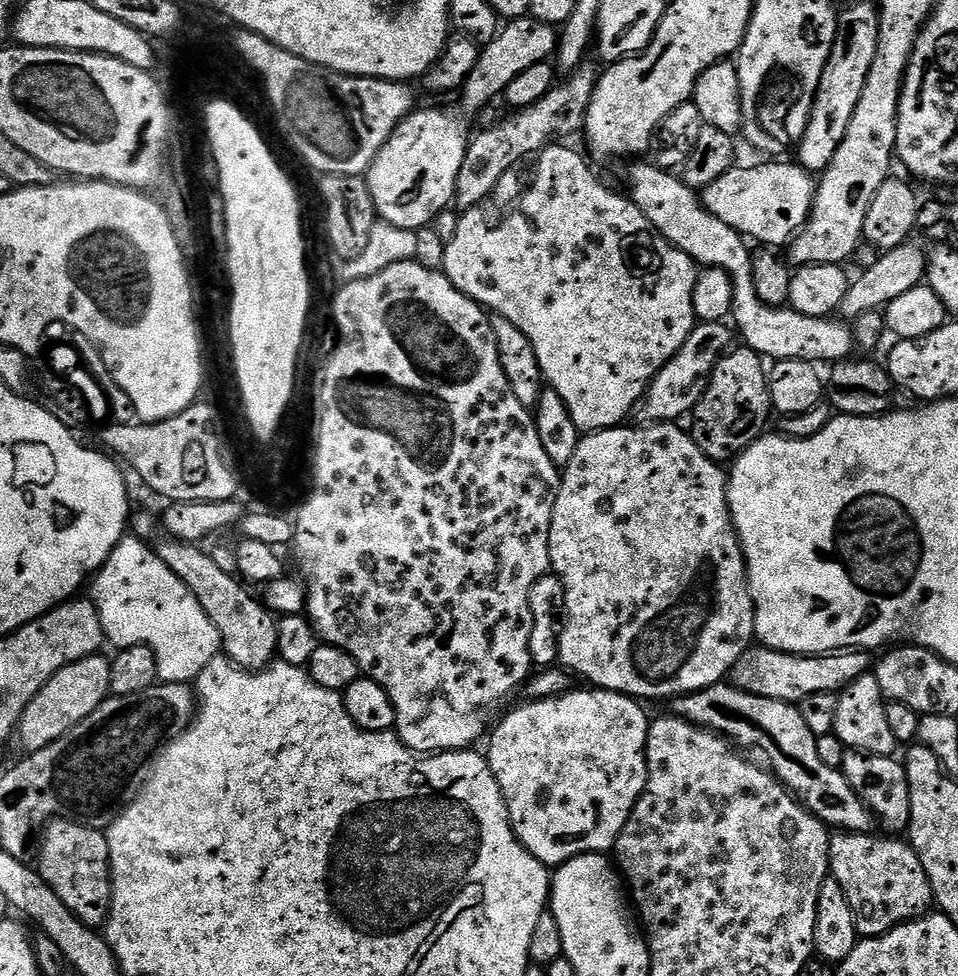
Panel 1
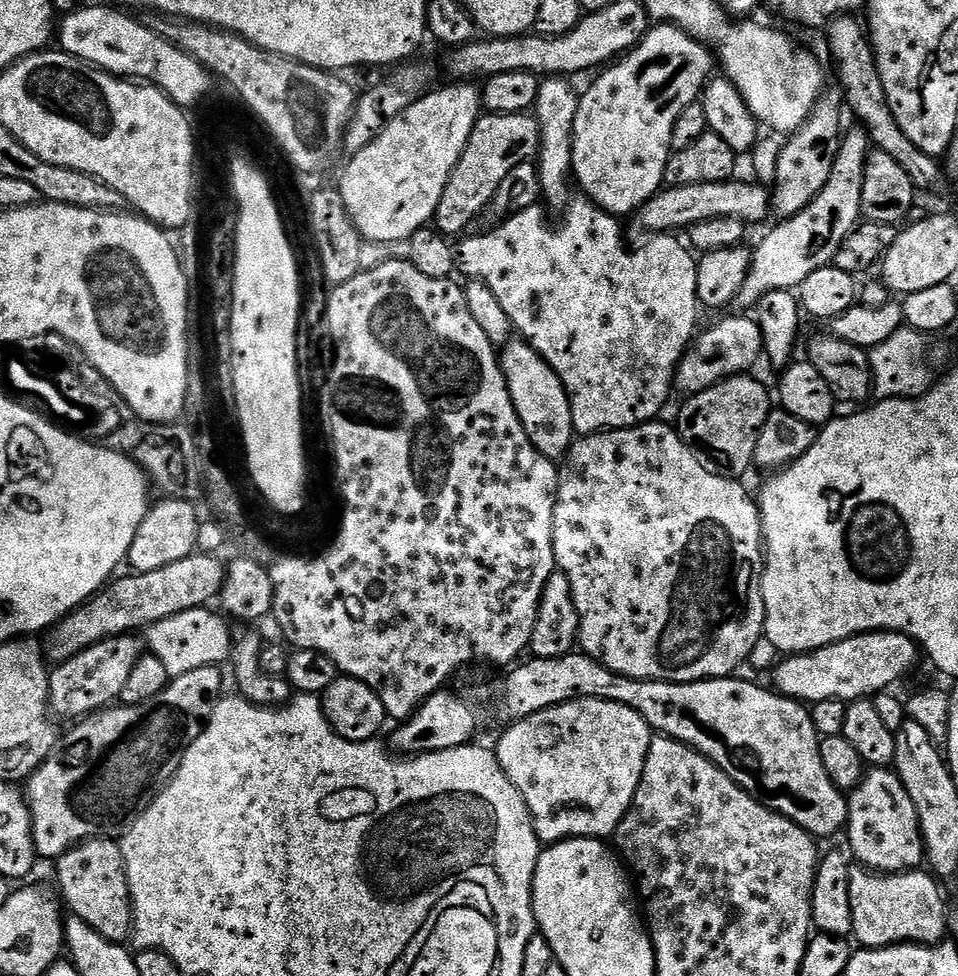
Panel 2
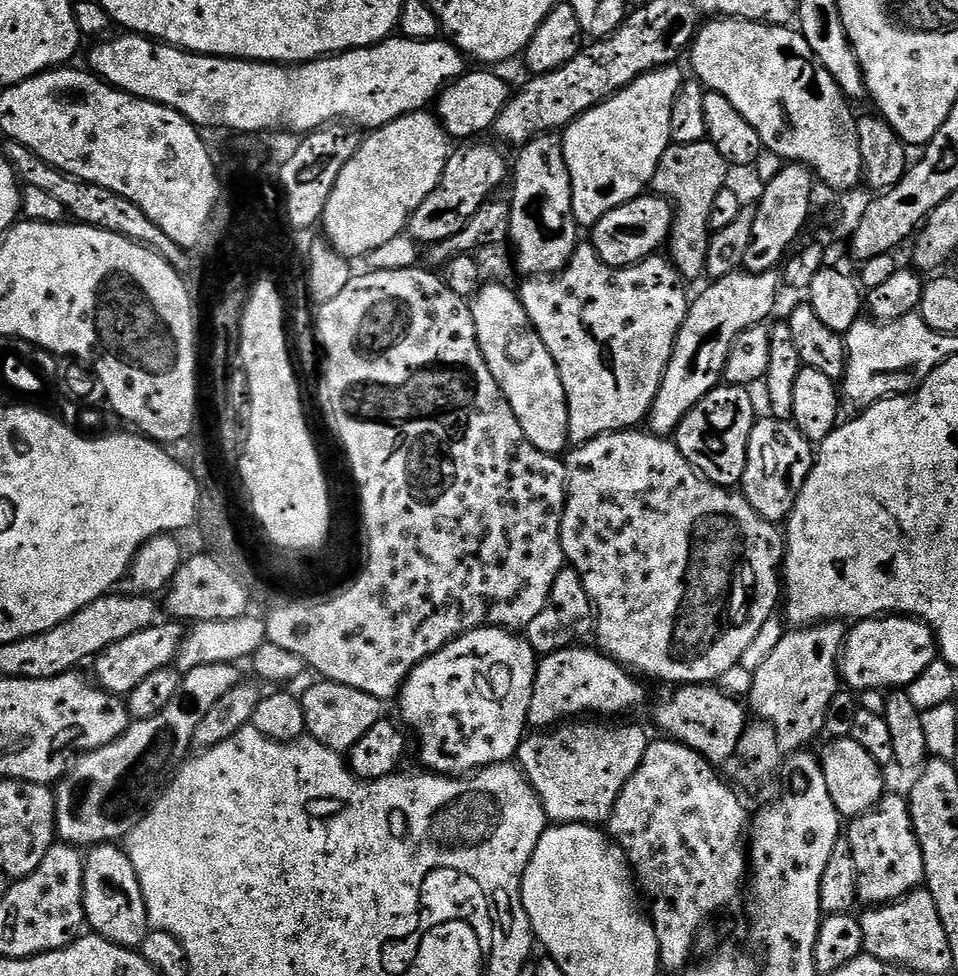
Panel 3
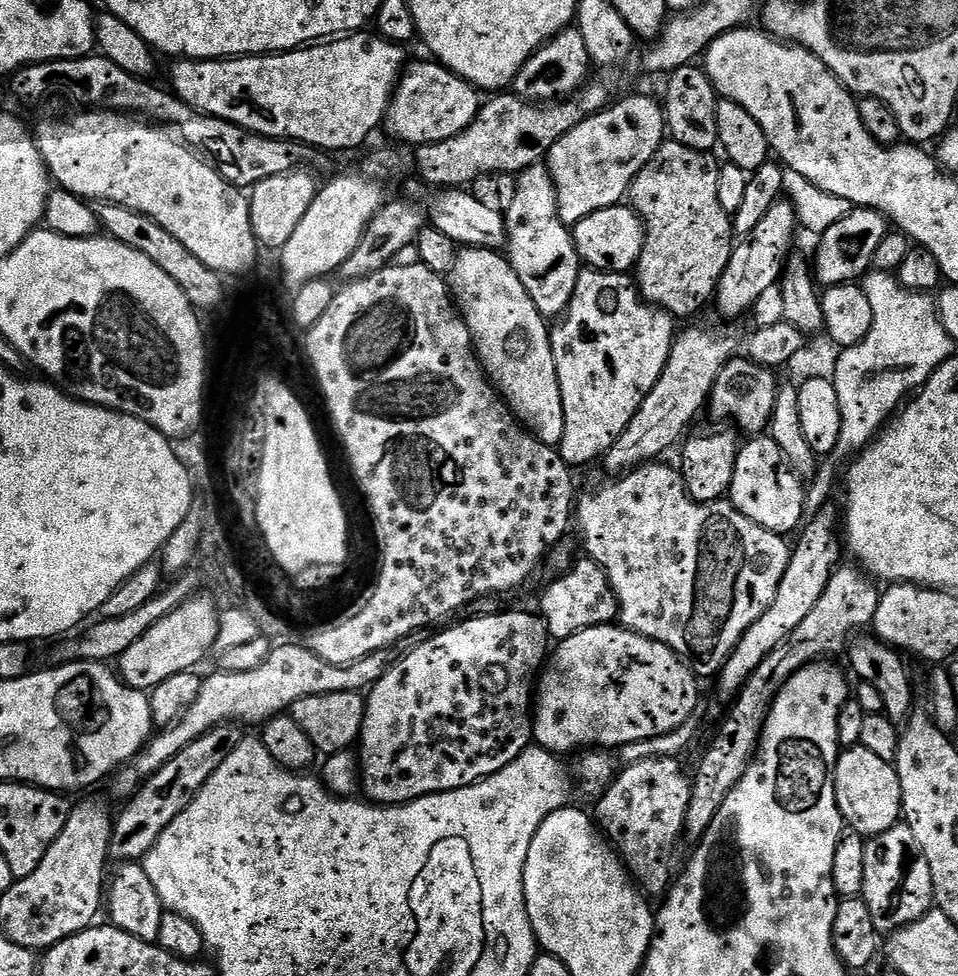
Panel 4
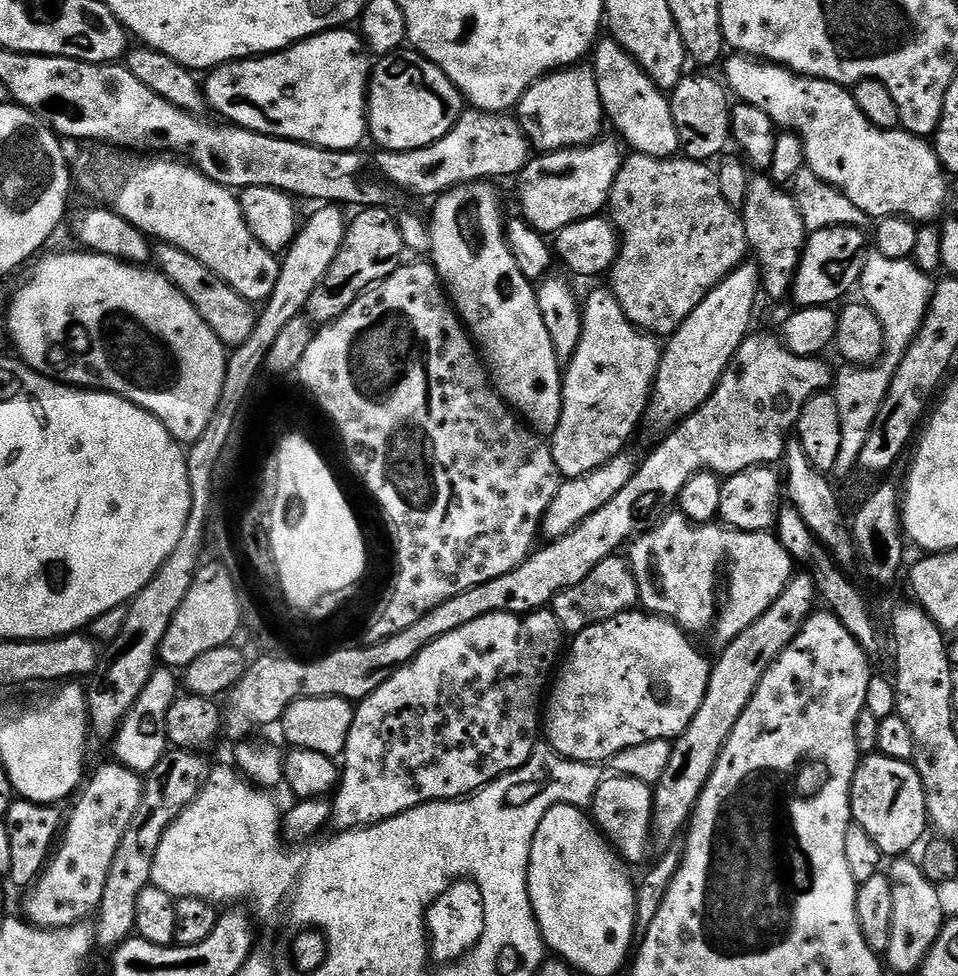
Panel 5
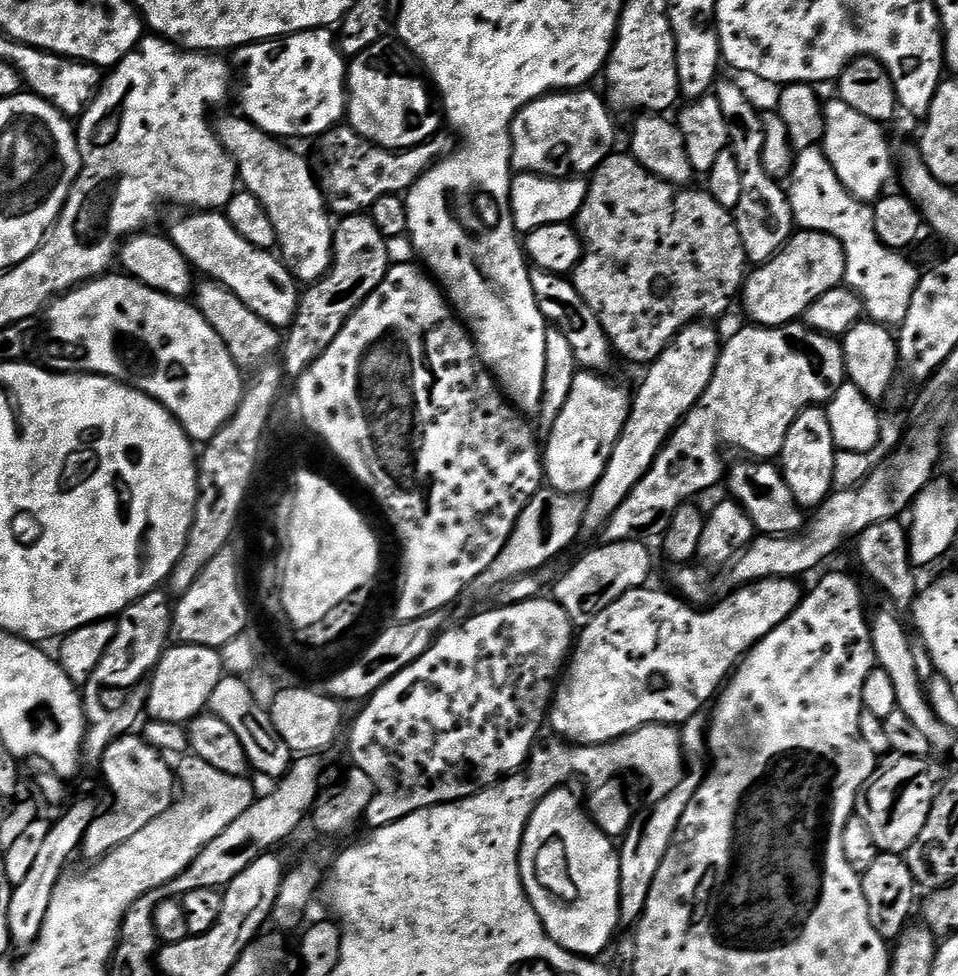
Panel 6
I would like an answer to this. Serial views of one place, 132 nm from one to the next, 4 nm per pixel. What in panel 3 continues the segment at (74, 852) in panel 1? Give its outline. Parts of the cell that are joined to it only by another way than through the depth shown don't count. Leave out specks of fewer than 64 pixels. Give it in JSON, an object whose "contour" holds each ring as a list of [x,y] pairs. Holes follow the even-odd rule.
{"contour":[[[109,842],[89,847],[84,856],[84,918],[95,935],[136,950],[150,931],[144,886],[138,882],[134,862],[130,862],[127,851],[114,845]]]}

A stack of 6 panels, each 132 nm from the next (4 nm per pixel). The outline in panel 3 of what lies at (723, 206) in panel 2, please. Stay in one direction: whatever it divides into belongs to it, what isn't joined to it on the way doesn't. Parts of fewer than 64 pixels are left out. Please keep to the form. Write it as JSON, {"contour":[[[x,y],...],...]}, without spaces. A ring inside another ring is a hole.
{"contour":[[[641,194],[634,200],[628,200],[622,206],[610,210],[598,223],[591,225],[590,243],[600,255],[600,260],[606,262],[611,268],[631,268],[633,264],[640,264],[650,256],[655,256],[661,251],[660,247],[669,243],[672,235],[672,206],[661,196],[655,194]]]}

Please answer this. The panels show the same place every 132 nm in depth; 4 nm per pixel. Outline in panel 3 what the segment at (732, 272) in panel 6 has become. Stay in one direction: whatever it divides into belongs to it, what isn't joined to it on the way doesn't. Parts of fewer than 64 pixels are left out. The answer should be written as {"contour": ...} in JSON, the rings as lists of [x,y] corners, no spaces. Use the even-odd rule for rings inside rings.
{"contour":[[[707,138],[693,144],[669,144],[668,149],[664,151],[658,162],[658,170],[654,170],[650,188],[655,195],[661,196],[672,206],[672,235],[670,237],[672,253],[670,253],[670,259],[685,281],[692,282],[699,276],[705,275],[706,256],[714,231],[712,226],[714,198],[718,198],[720,191],[729,183],[728,172],[730,173],[730,166],[726,162],[726,158],[722,158],[722,154],[718,154],[718,150],[714,150],[714,146]]]}

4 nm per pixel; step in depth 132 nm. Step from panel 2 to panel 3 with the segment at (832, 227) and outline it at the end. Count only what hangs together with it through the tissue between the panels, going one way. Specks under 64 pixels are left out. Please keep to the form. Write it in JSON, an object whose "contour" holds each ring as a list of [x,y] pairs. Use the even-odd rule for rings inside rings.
{"contour":[[[741,270],[711,281],[707,286],[709,288],[697,300],[695,297],[689,303],[688,316],[682,322],[682,330],[678,330],[662,386],[658,386],[658,394],[646,417],[647,431],[654,436],[671,437],[682,418],[686,418],[686,414],[690,414],[690,410],[694,410],[694,406],[706,398],[706,394],[721,387],[734,342],[746,330],[767,321],[767,316],[776,308],[776,295],[782,287],[782,276],[776,270]]]}

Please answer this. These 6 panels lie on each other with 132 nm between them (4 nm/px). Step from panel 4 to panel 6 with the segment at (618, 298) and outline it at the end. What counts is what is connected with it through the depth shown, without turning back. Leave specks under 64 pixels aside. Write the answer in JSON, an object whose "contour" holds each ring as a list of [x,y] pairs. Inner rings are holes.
{"contour":[[[577,371],[574,378],[574,386],[570,386],[570,398],[566,398],[566,406],[558,414],[558,422],[547,429],[548,445],[542,448],[544,462],[544,480],[547,487],[555,492],[580,496],[592,491],[592,487],[602,478],[606,470],[606,462],[610,462],[610,454],[614,454],[614,442],[618,442],[618,434],[622,434],[622,426],[628,417],[630,407],[630,392],[619,388],[616,384],[608,381],[609,377],[589,371]]]}

